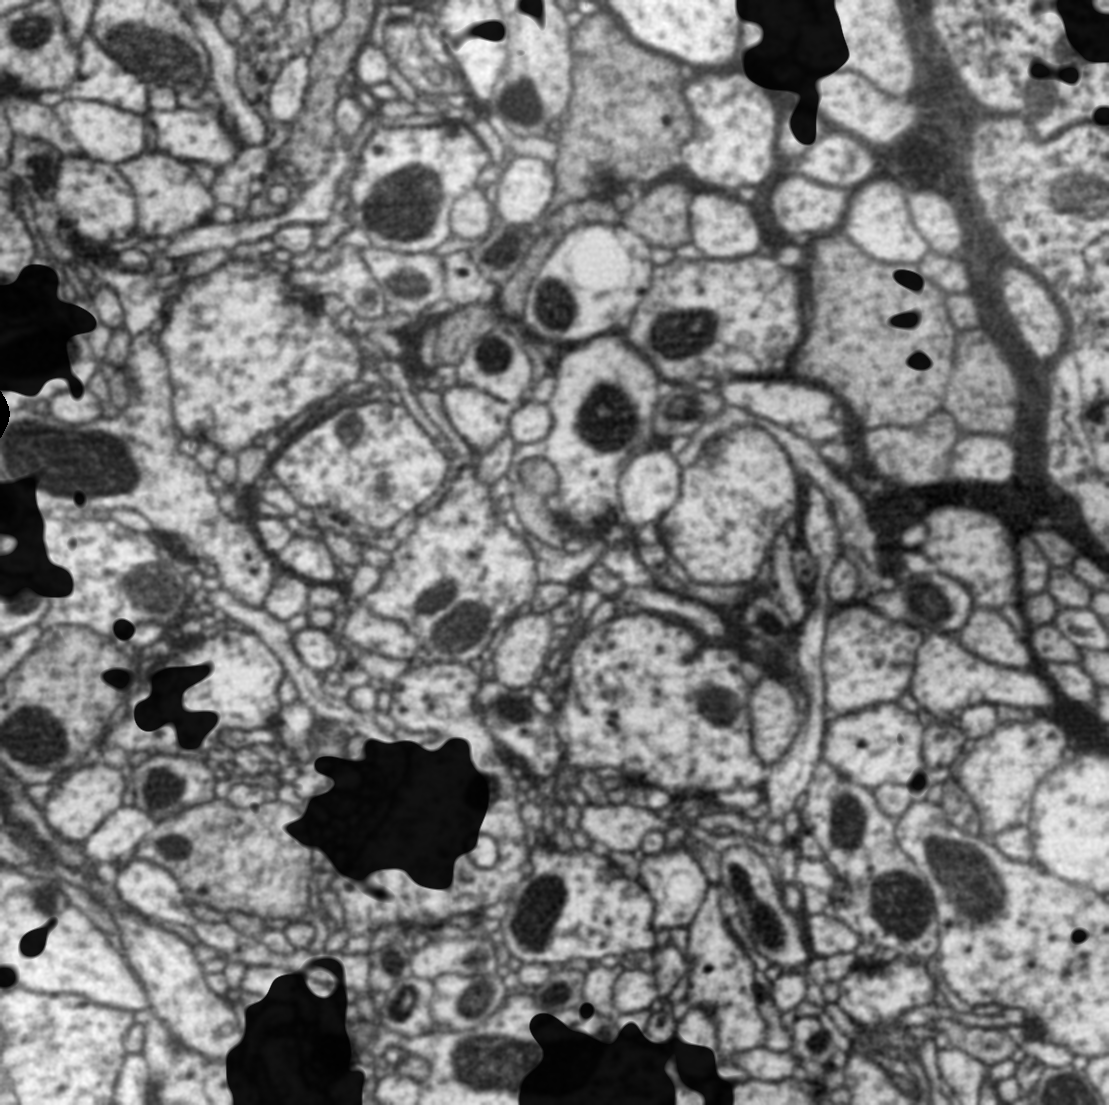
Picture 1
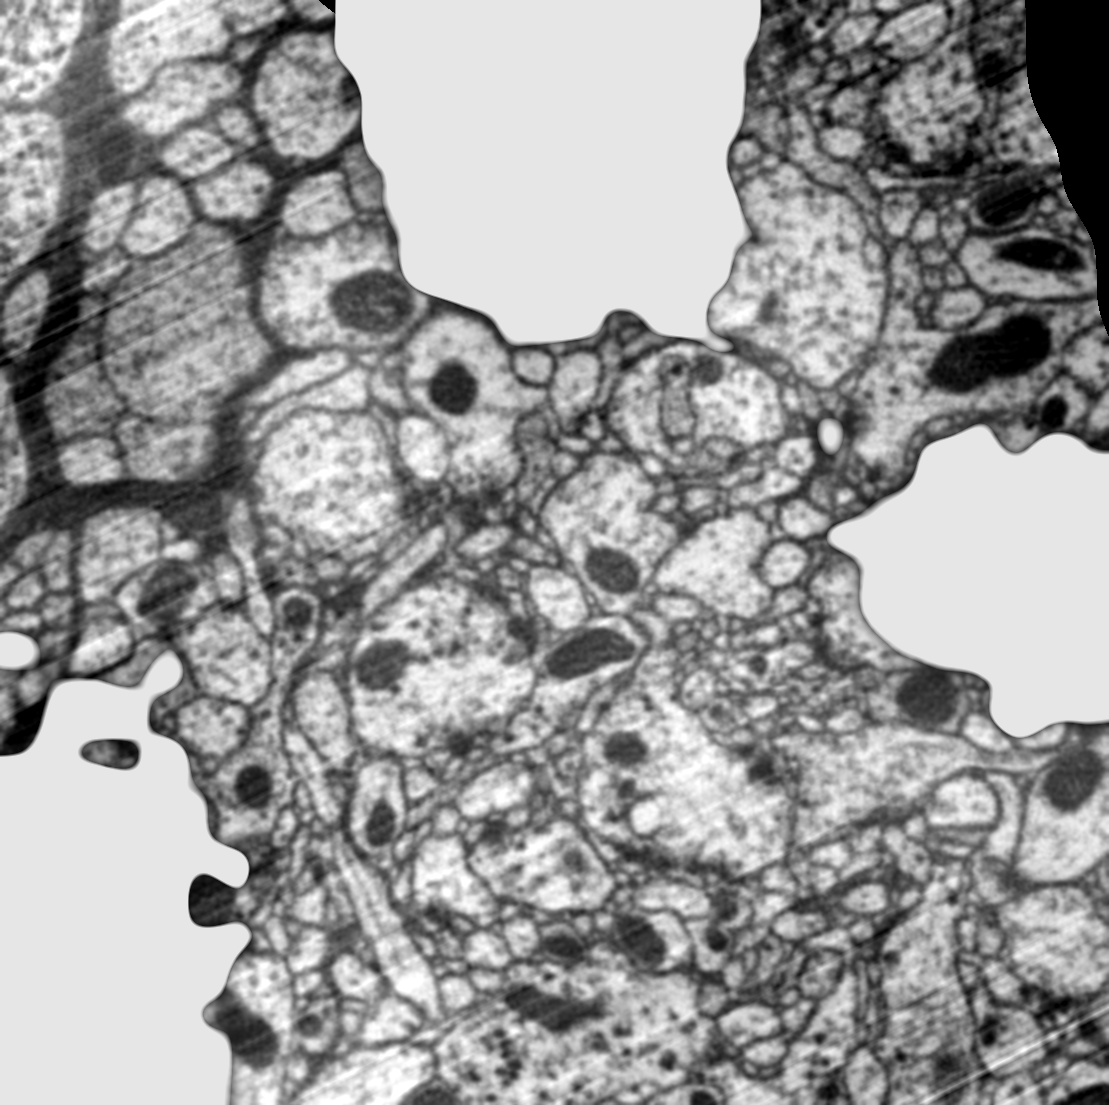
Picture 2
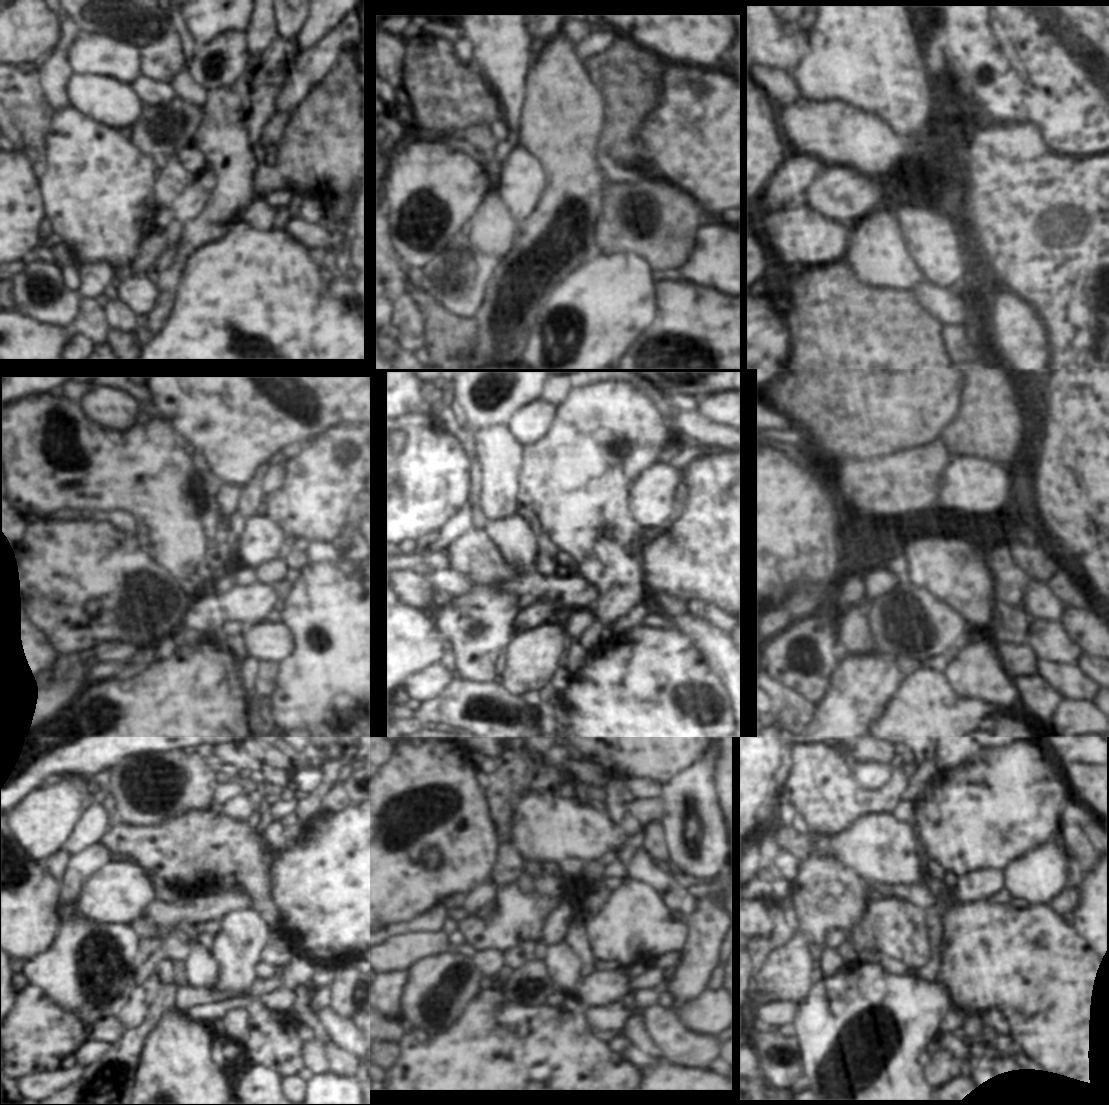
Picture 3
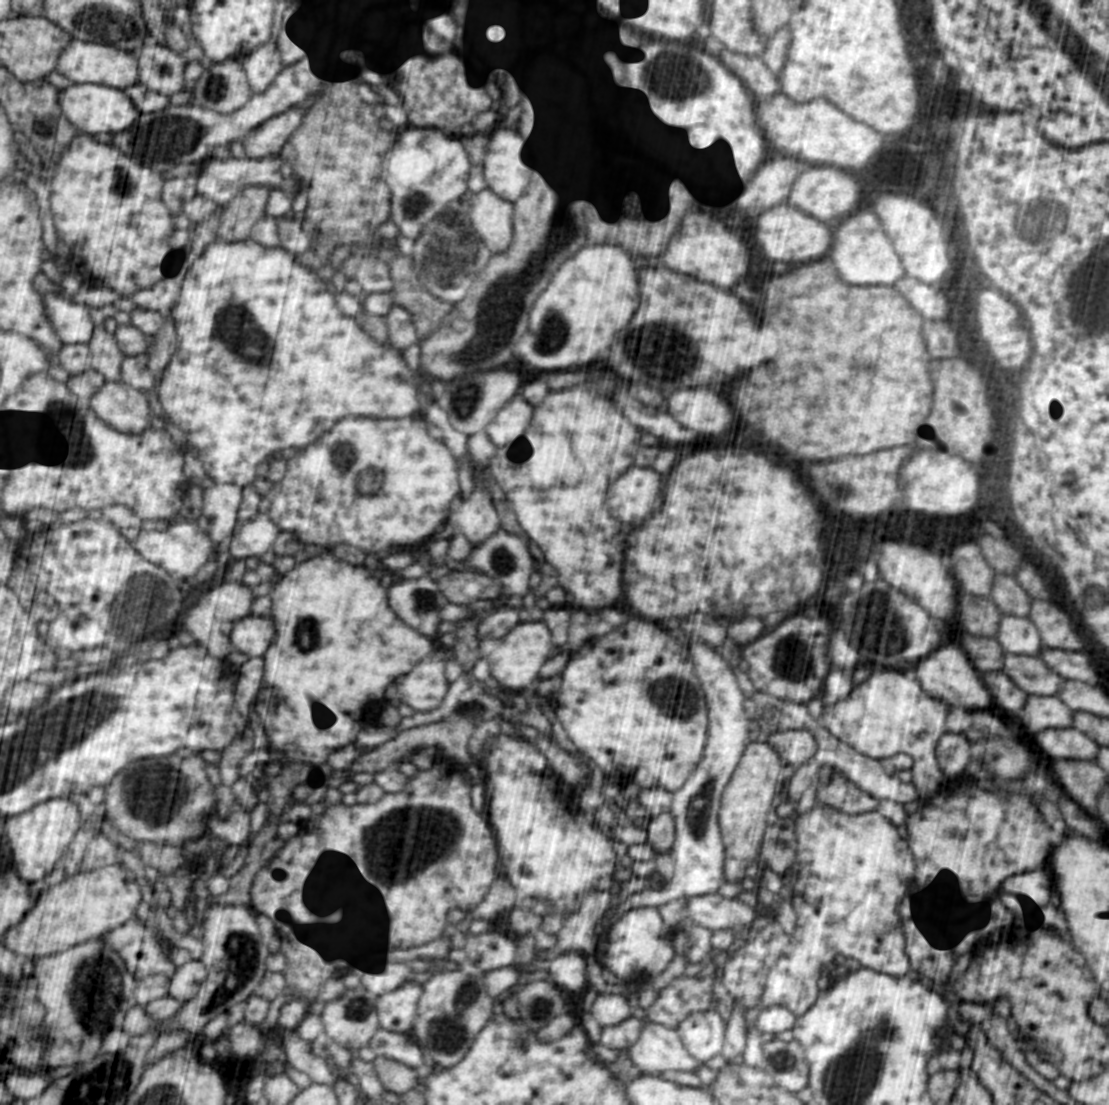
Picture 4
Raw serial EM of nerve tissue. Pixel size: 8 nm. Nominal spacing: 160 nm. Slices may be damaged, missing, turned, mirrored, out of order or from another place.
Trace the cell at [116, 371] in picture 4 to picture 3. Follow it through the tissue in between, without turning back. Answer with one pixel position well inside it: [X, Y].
[93, 323]

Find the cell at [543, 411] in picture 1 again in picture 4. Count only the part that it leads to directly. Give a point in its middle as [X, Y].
[508, 427]

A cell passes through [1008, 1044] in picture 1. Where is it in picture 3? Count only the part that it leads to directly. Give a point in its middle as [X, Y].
[944, 1065]

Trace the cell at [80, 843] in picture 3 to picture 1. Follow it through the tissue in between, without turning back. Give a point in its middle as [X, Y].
[114, 841]

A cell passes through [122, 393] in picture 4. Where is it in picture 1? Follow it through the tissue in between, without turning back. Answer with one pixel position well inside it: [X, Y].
[80, 407]

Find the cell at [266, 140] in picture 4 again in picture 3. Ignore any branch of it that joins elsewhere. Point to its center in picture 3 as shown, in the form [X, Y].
[313, 64]

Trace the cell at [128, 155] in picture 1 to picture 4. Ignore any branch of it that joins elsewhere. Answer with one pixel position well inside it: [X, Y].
[96, 109]

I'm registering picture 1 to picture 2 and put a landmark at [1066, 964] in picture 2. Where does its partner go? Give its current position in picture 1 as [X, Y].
[61, 1075]

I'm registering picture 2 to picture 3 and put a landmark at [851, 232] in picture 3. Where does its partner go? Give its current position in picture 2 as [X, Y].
[198, 196]

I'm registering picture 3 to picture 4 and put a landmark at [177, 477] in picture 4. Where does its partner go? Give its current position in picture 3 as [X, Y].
[179, 485]

